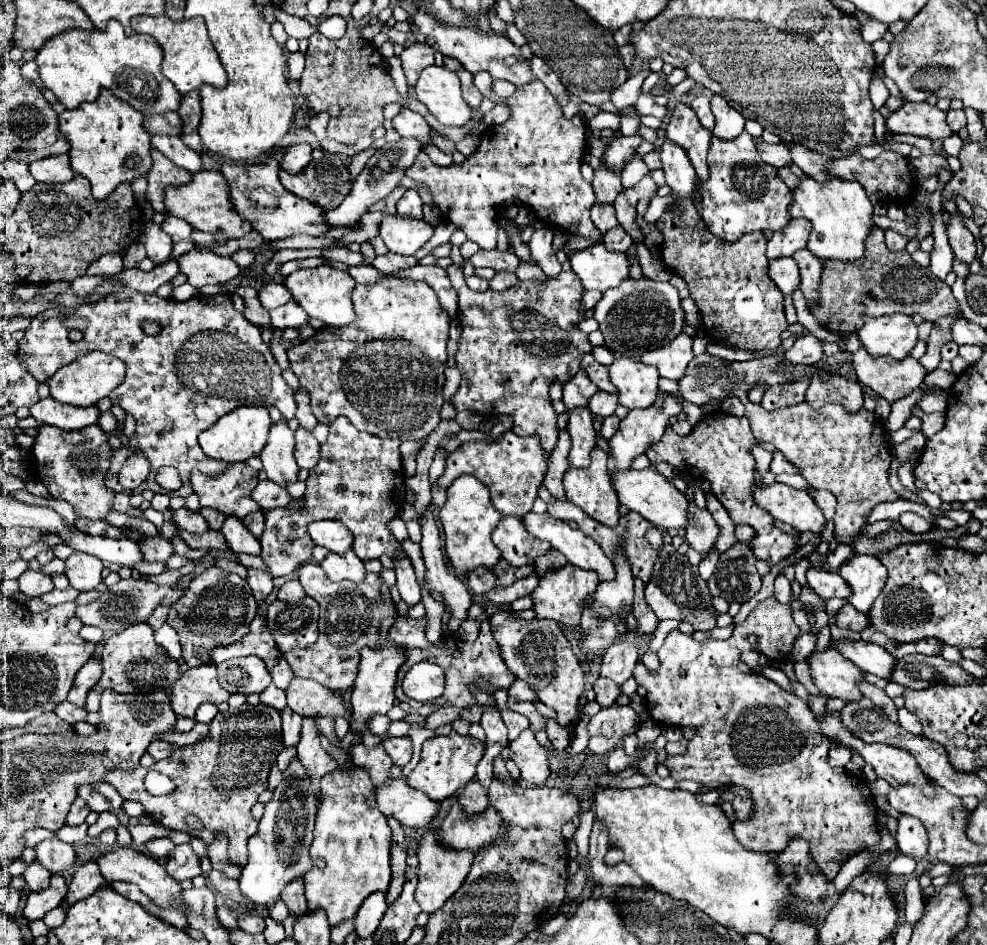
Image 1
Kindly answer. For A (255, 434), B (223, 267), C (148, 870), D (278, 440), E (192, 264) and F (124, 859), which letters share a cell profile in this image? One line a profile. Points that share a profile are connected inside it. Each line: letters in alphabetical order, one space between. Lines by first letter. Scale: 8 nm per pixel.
A
B E
C F
D

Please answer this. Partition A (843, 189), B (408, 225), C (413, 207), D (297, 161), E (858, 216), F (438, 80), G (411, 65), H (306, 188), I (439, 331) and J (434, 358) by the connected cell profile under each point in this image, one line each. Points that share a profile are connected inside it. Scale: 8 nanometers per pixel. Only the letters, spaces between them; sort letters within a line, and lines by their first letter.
A E
B
C
D
F
G
H
I J

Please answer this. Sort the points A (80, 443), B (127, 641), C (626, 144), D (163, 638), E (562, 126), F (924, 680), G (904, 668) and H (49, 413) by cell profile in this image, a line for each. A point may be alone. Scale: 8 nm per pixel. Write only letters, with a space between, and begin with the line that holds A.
A
B
C
D
E
F G
H

